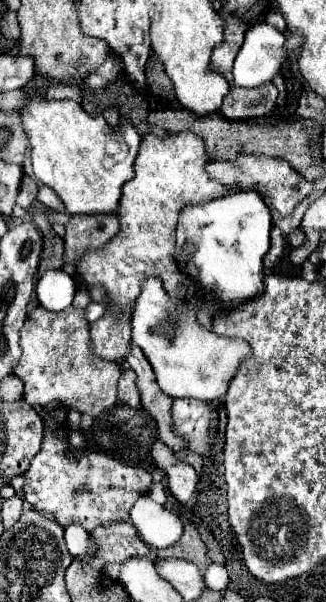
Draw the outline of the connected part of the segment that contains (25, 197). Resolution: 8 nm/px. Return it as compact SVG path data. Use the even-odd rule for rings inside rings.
M25 175L23 177L23 183L21 183L19 197L17 197L17 205L29 209L33 205L35 197L37 197L37 183L35 183L35 179L31 179L29 175Z

